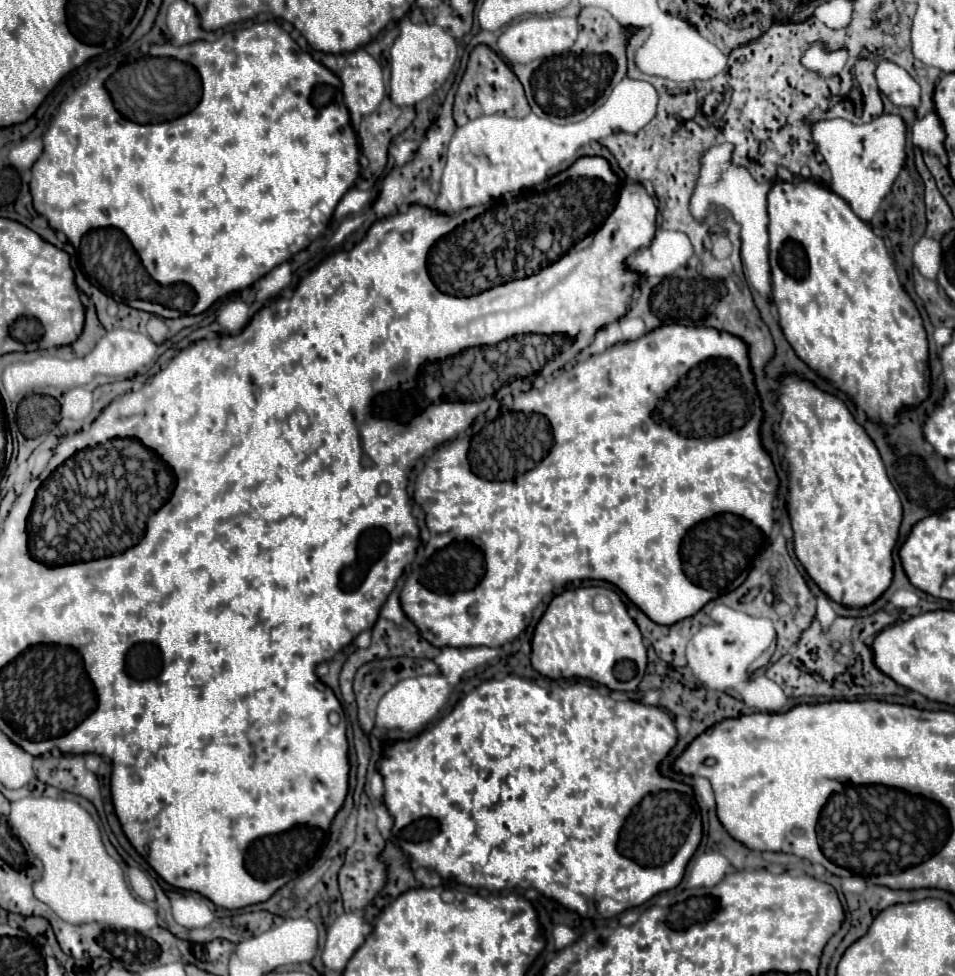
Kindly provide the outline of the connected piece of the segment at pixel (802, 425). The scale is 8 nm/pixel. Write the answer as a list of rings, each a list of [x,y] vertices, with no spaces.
[[[795,376],[783,378],[779,392],[783,420],[779,434],[787,446],[785,462],[789,466],[789,518],[795,536],[795,556],[805,566],[813,582],[837,604],[847,608],[865,608],[873,604],[893,580],[893,548],[899,540],[903,508],[899,496],[887,478],[885,464],[865,430],[853,420],[845,404]]]

